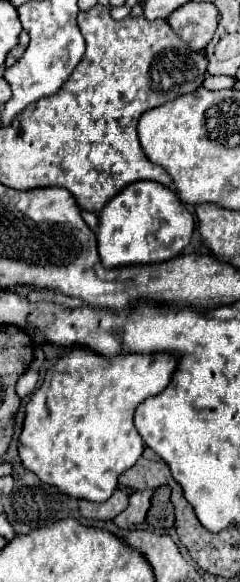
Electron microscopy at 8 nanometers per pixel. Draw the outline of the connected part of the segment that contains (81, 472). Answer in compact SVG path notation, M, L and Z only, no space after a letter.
M73 347L67 355L63 355L47 373L45 373L45 379L43 379L43 385L39 387L39 391L35 391L25 407L25 423L23 423L23 433L19 437L19 455L21 455L21 461L23 465L33 471L41 481L47 481L49 485L57 485L63 493L69 493L71 497L77 497L77 499L89 499L89 501L107 501L107 497L111 497L111 493L117 489L117 477L127 471L129 467L133 467L137 463L137 459L141 457L143 453L143 439L141 435L137 433L135 425L133 425L133 415L135 415L135 409L147 401L149 397L155 397L161 393L161 389L165 389L173 377L177 369L177 357L173 353L121 353L121 355L113 355L113 357L105 357L89 347Z

